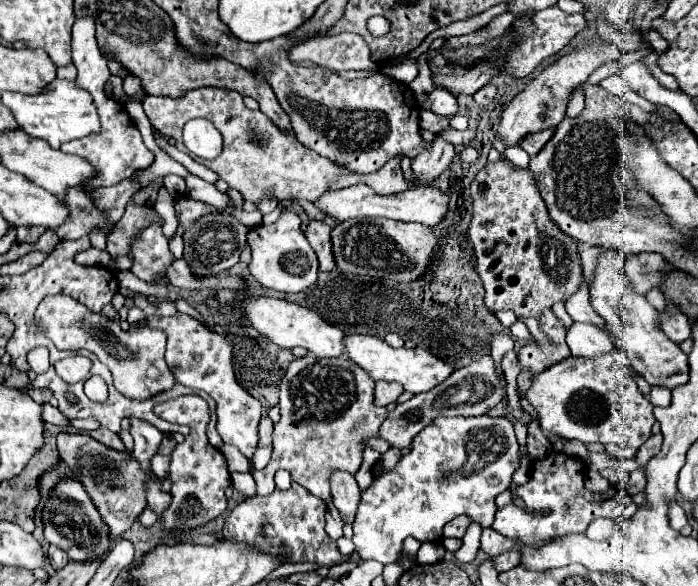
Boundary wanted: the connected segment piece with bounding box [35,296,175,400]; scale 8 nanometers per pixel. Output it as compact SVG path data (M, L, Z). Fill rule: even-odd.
M47 296L35 314L35 320L47 328L49 338L59 350L89 350L111 370L115 388L133 400L147 400L153 394L173 386L173 374L165 364L165 334L149 326L125 328L119 322L107 320L101 312L91 312L85 304L71 296Z

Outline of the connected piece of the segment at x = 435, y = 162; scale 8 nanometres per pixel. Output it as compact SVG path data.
M435 136L431 142L431 148L427 152L421 152L417 160L411 160L411 168L417 176L417 180L435 180L455 158L455 146L443 140L441 136Z

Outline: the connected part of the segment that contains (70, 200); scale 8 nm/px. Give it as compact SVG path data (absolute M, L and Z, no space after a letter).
M71 188L67 196L63 198L65 206L71 210L69 220L57 230L59 240L77 240L83 236L89 236L93 230L103 230L109 234L113 230L113 222L97 210L97 206L91 202L87 194L83 194L77 188Z

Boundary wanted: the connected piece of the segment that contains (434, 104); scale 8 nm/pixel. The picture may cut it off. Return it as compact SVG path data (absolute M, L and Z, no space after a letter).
M435 88L425 98L425 102L421 102L421 108L423 110L429 110L429 112L433 112L437 116L451 118L451 116L457 114L457 98L451 92L443 90L443 88Z

